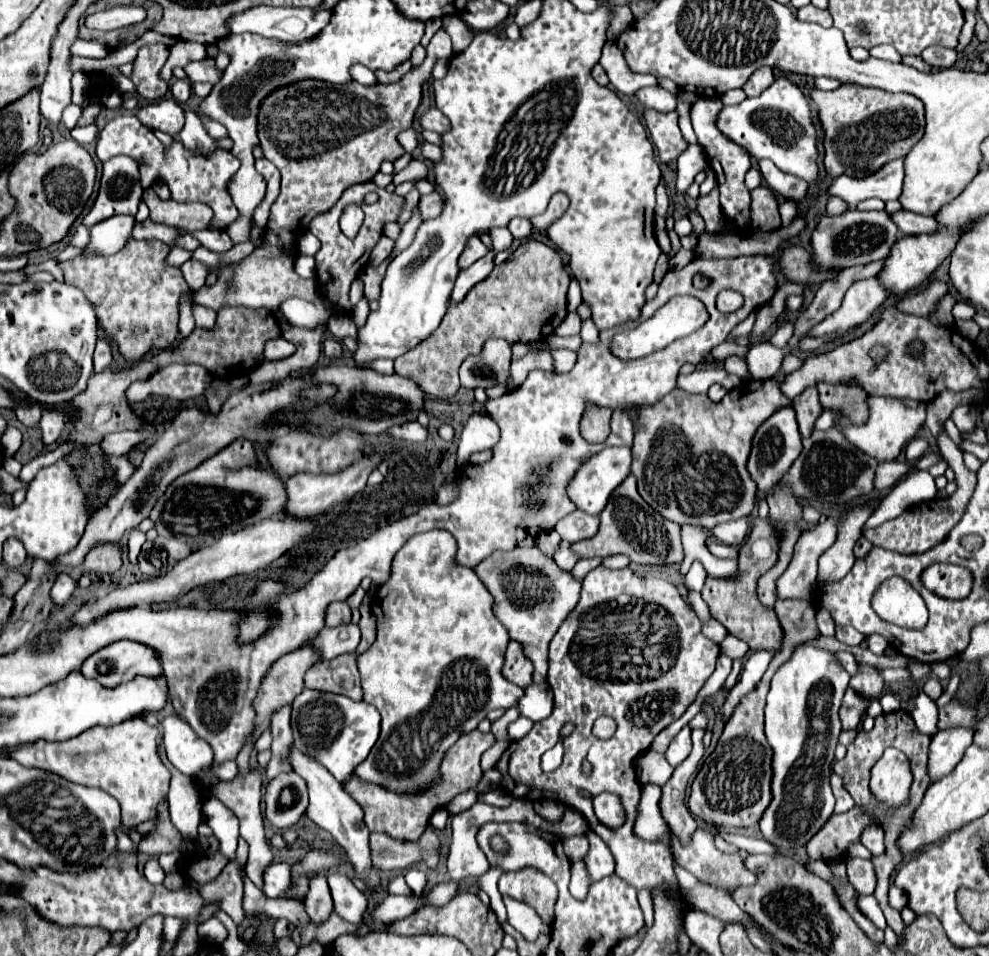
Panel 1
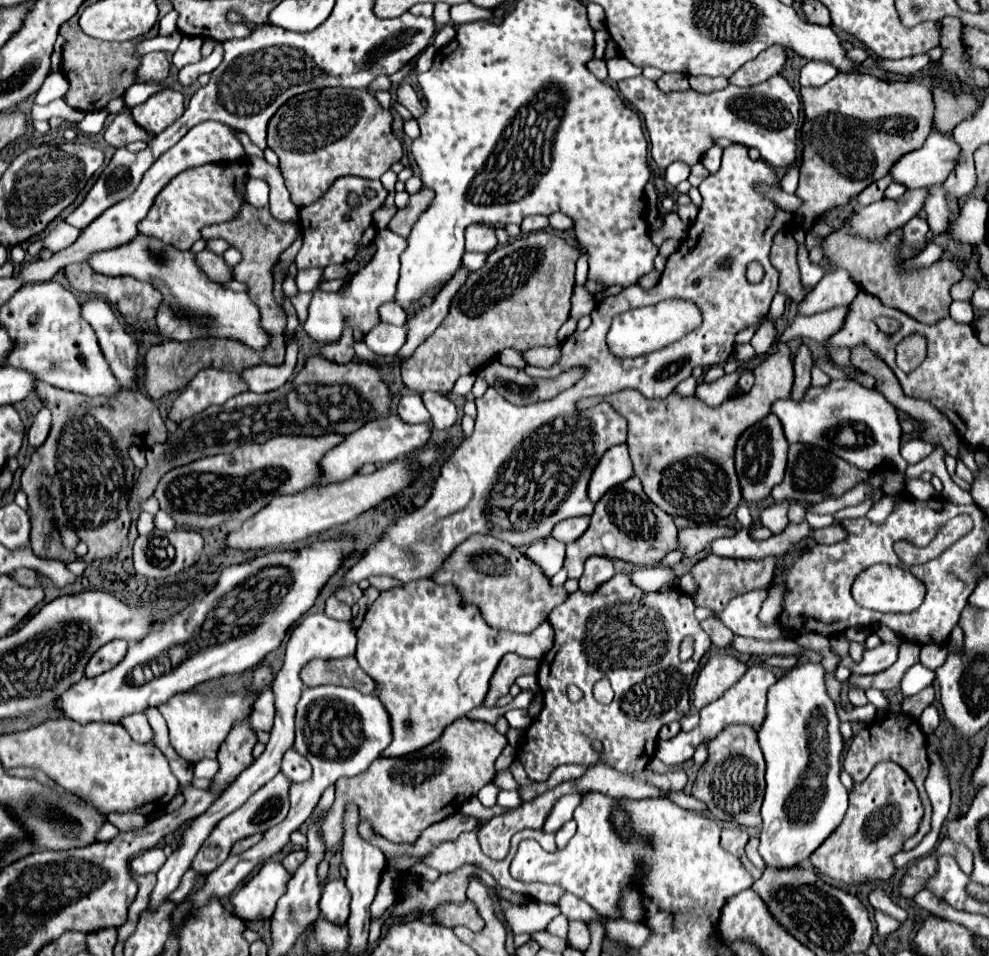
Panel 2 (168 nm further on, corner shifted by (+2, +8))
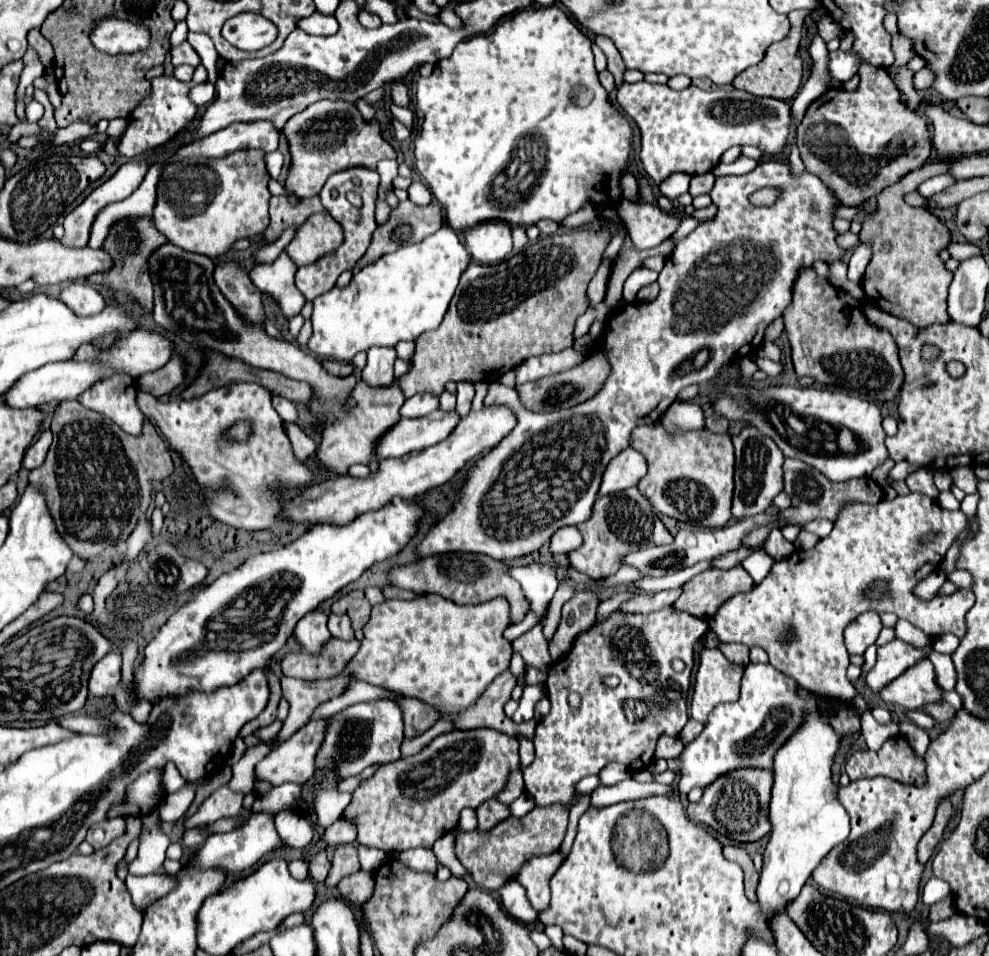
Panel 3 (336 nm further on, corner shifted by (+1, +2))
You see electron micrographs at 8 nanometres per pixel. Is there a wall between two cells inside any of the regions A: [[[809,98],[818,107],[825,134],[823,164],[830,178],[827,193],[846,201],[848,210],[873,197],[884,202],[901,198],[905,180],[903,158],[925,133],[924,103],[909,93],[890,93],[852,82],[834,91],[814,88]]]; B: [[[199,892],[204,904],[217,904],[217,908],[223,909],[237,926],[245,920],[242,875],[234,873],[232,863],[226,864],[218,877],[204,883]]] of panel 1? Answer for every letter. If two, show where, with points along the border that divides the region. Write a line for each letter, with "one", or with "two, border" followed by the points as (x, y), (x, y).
A: two, border (902, 158), (898, 157), (889, 160), (865, 177), (850, 177), (842, 173), (830, 179)
B: one

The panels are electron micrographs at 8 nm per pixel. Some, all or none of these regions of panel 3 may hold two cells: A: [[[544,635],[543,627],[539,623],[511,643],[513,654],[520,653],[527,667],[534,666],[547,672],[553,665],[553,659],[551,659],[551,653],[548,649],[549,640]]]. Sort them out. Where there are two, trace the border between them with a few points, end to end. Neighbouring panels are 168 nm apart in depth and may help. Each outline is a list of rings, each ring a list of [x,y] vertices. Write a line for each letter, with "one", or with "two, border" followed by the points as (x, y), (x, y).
A: one

